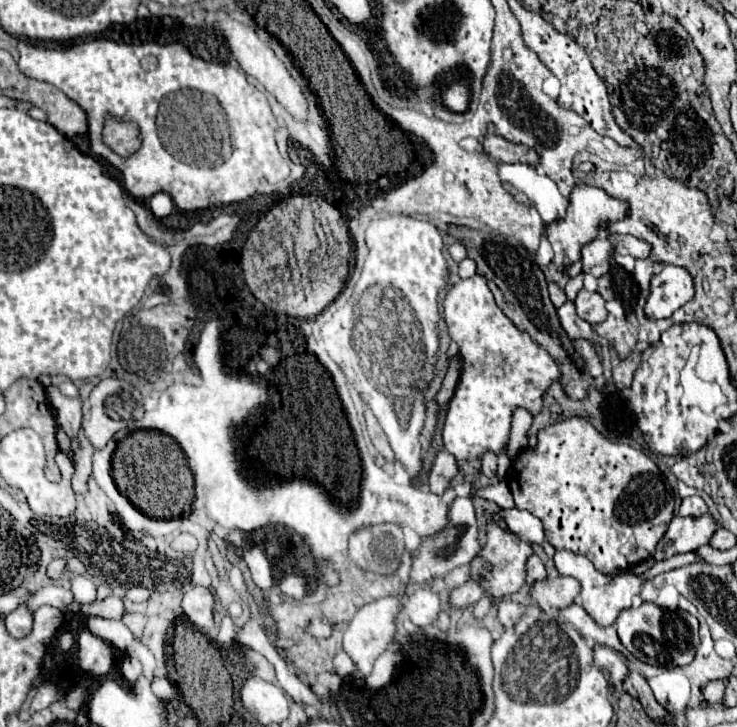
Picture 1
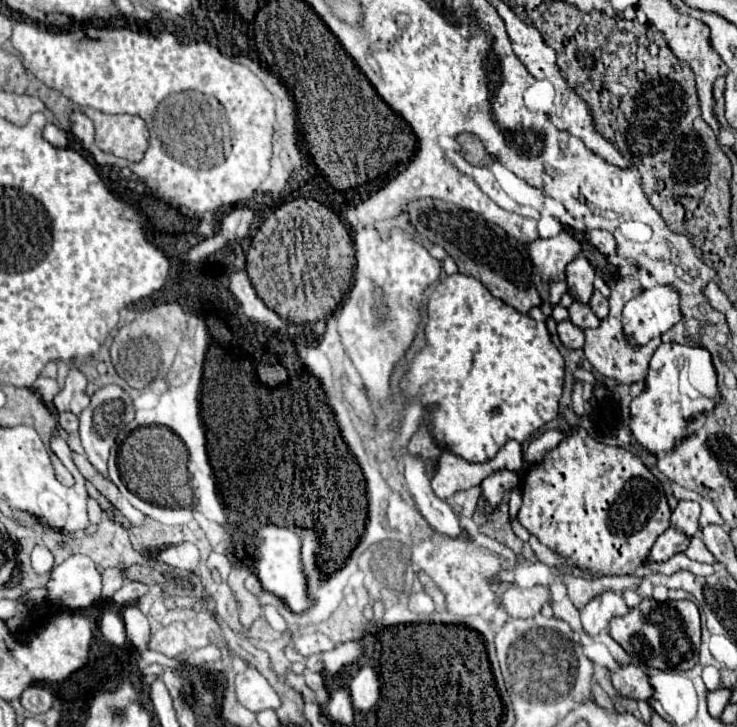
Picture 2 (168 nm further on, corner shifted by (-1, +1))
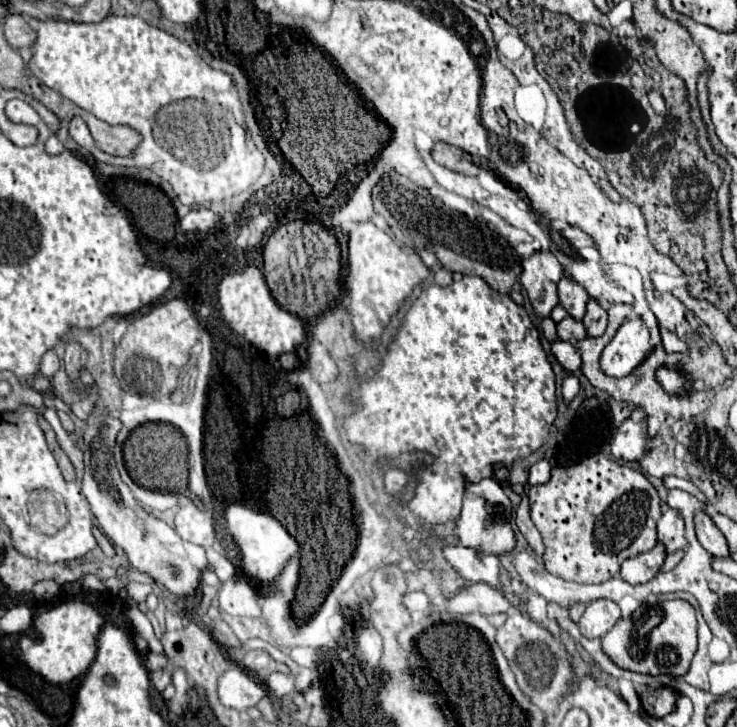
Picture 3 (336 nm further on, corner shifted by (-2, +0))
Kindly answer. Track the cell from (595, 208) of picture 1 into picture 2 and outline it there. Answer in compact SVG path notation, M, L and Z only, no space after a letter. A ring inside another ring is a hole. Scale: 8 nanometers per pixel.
M561 232L549 240L533 240L529 244L531 262L537 268L537 274L543 282L557 282L565 276L565 266L581 252L581 244L569 234Z

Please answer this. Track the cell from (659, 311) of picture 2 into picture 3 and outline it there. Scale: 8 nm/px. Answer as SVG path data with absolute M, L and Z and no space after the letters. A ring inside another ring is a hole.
M638 315L626 321L604 349L600 357L602 371L612 377L624 377L634 371L650 351L650 329Z

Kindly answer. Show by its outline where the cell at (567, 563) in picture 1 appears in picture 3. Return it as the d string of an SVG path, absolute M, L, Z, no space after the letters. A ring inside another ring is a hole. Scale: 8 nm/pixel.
M598 599L586 607L582 619L578 621L578 627L584 637L596 639L602 637L606 631L610 631L618 619L620 607L610 599Z

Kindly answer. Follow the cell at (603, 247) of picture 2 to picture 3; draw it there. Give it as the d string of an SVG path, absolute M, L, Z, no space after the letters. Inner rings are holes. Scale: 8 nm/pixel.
M566 227L562 231L562 235L570 241L572 247L576 249L582 249L582 247L594 247L594 241L592 237L588 237L588 233L584 233L582 229L576 229L576 227Z

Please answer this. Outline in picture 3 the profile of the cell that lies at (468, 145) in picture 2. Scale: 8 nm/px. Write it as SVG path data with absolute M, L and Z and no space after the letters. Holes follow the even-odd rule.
M440 141L440 143L434 145L432 155L440 165L444 165L452 171L458 171L458 173L464 173L464 175L478 175L480 173L480 167L468 157L466 151L462 151L456 145Z

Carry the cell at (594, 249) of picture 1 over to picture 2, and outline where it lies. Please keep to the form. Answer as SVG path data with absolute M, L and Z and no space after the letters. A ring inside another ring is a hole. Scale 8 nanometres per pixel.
M579 256L567 264L565 272L567 272L565 278L567 292L571 294L571 298L581 304L589 304L589 298L593 294L593 280L595 280L595 270L589 264L589 260L585 256Z

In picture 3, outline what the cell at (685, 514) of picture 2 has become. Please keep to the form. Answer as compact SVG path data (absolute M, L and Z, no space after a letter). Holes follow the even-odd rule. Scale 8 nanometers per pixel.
M666 509L666 513L658 521L658 539L666 545L668 553L678 549L686 549L688 541L684 537L684 519L676 509Z

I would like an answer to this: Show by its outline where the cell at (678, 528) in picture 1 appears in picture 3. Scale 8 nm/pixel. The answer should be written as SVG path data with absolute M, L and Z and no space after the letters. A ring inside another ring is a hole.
M658 543L654 549L626 559L622 563L622 571L620 573L622 573L624 581L628 581L632 585L646 583L662 569L664 559L666 559L666 549L664 549L664 545Z

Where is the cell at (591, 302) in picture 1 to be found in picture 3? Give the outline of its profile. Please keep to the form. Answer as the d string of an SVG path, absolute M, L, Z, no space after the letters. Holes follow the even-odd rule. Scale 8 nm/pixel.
M566 317L558 323L558 339L564 341L580 341L586 337L586 329L582 321L576 321L574 317Z

